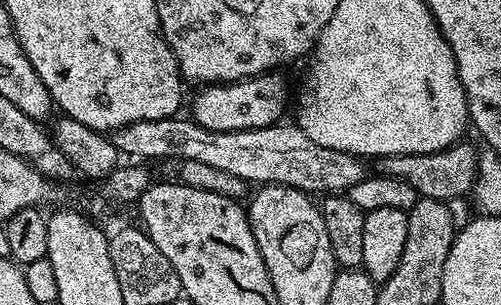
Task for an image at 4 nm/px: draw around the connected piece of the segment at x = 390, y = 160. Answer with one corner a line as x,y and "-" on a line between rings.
461,139
456,144
442,151
433,153
411,153
410,155
390,155
375,158
375,172
382,177
402,179
414,187
420,197
438,199
452,203
455,197
467,198
472,192
472,184
476,181
477,146
472,146
468,139

